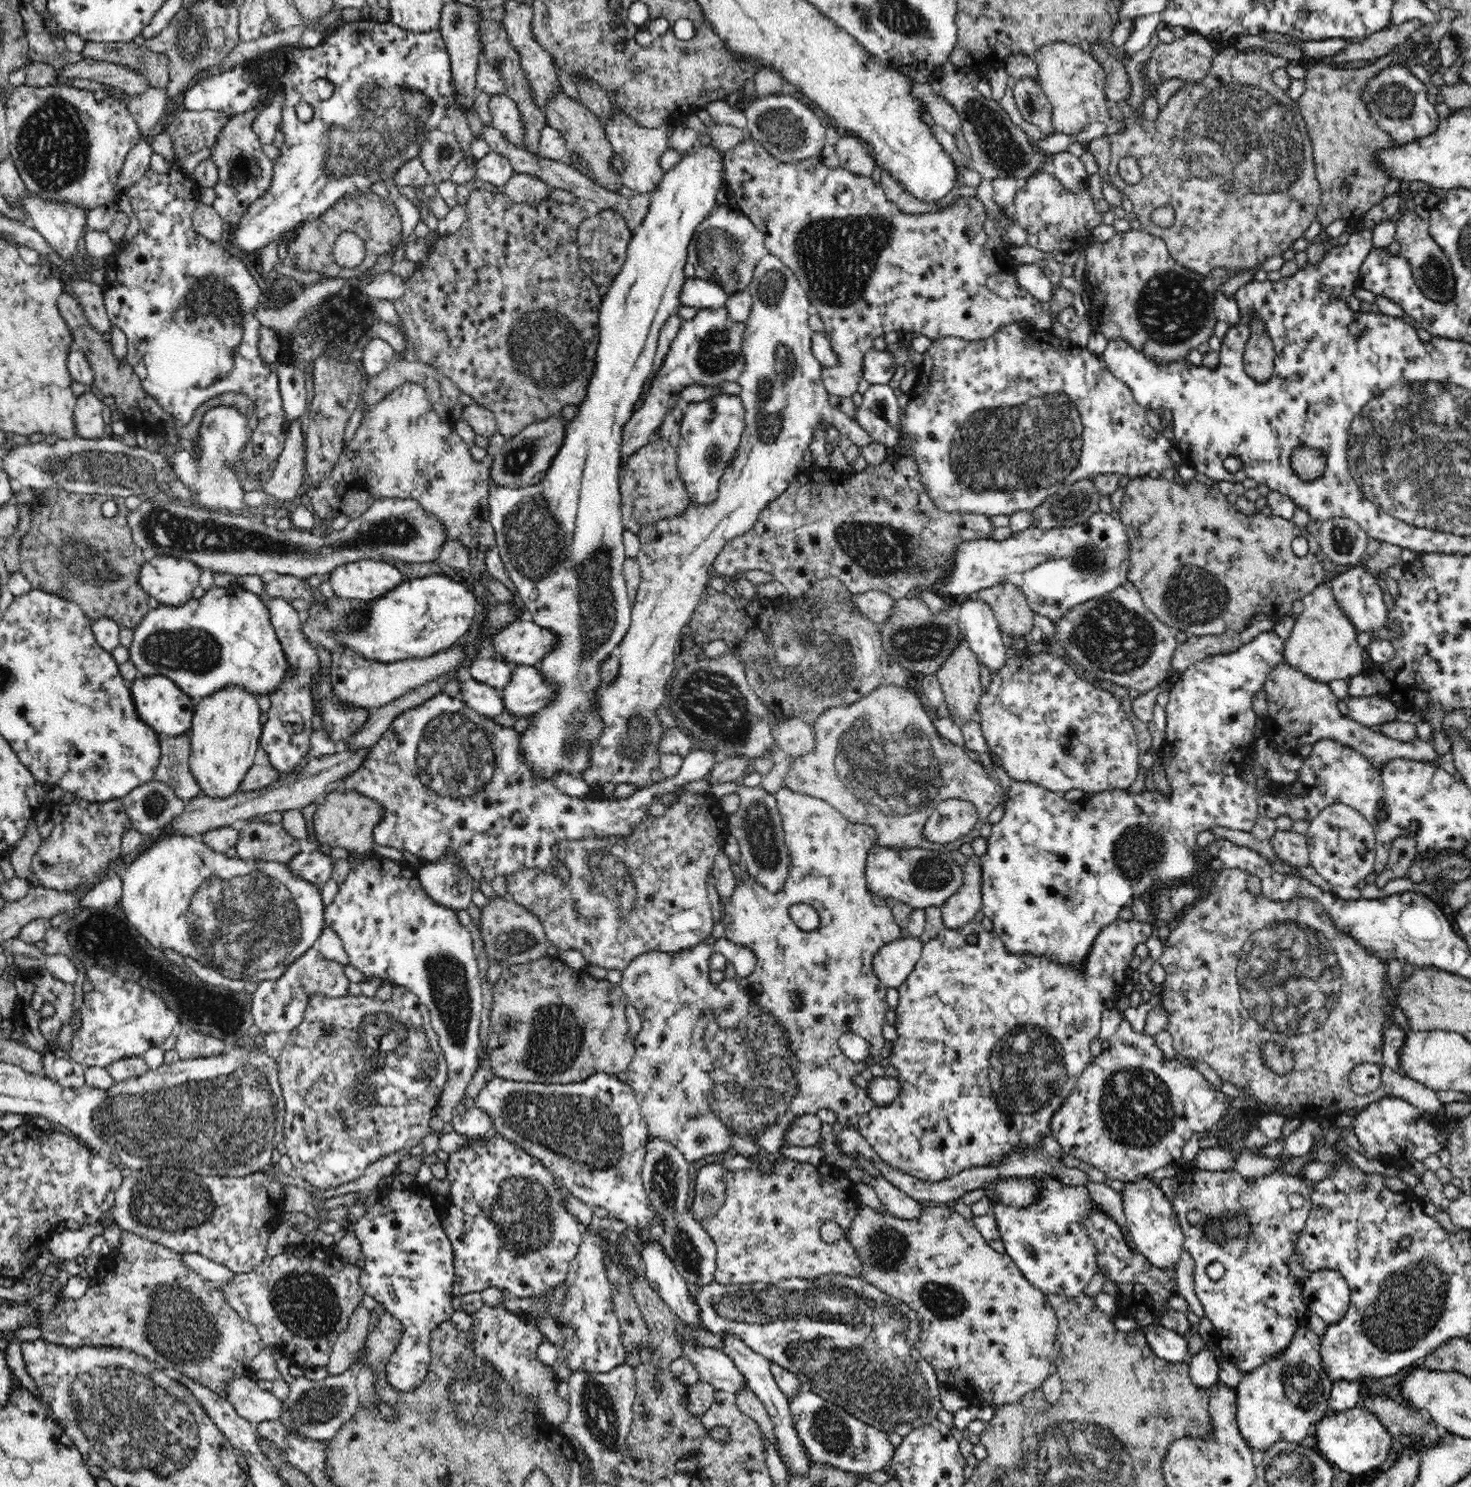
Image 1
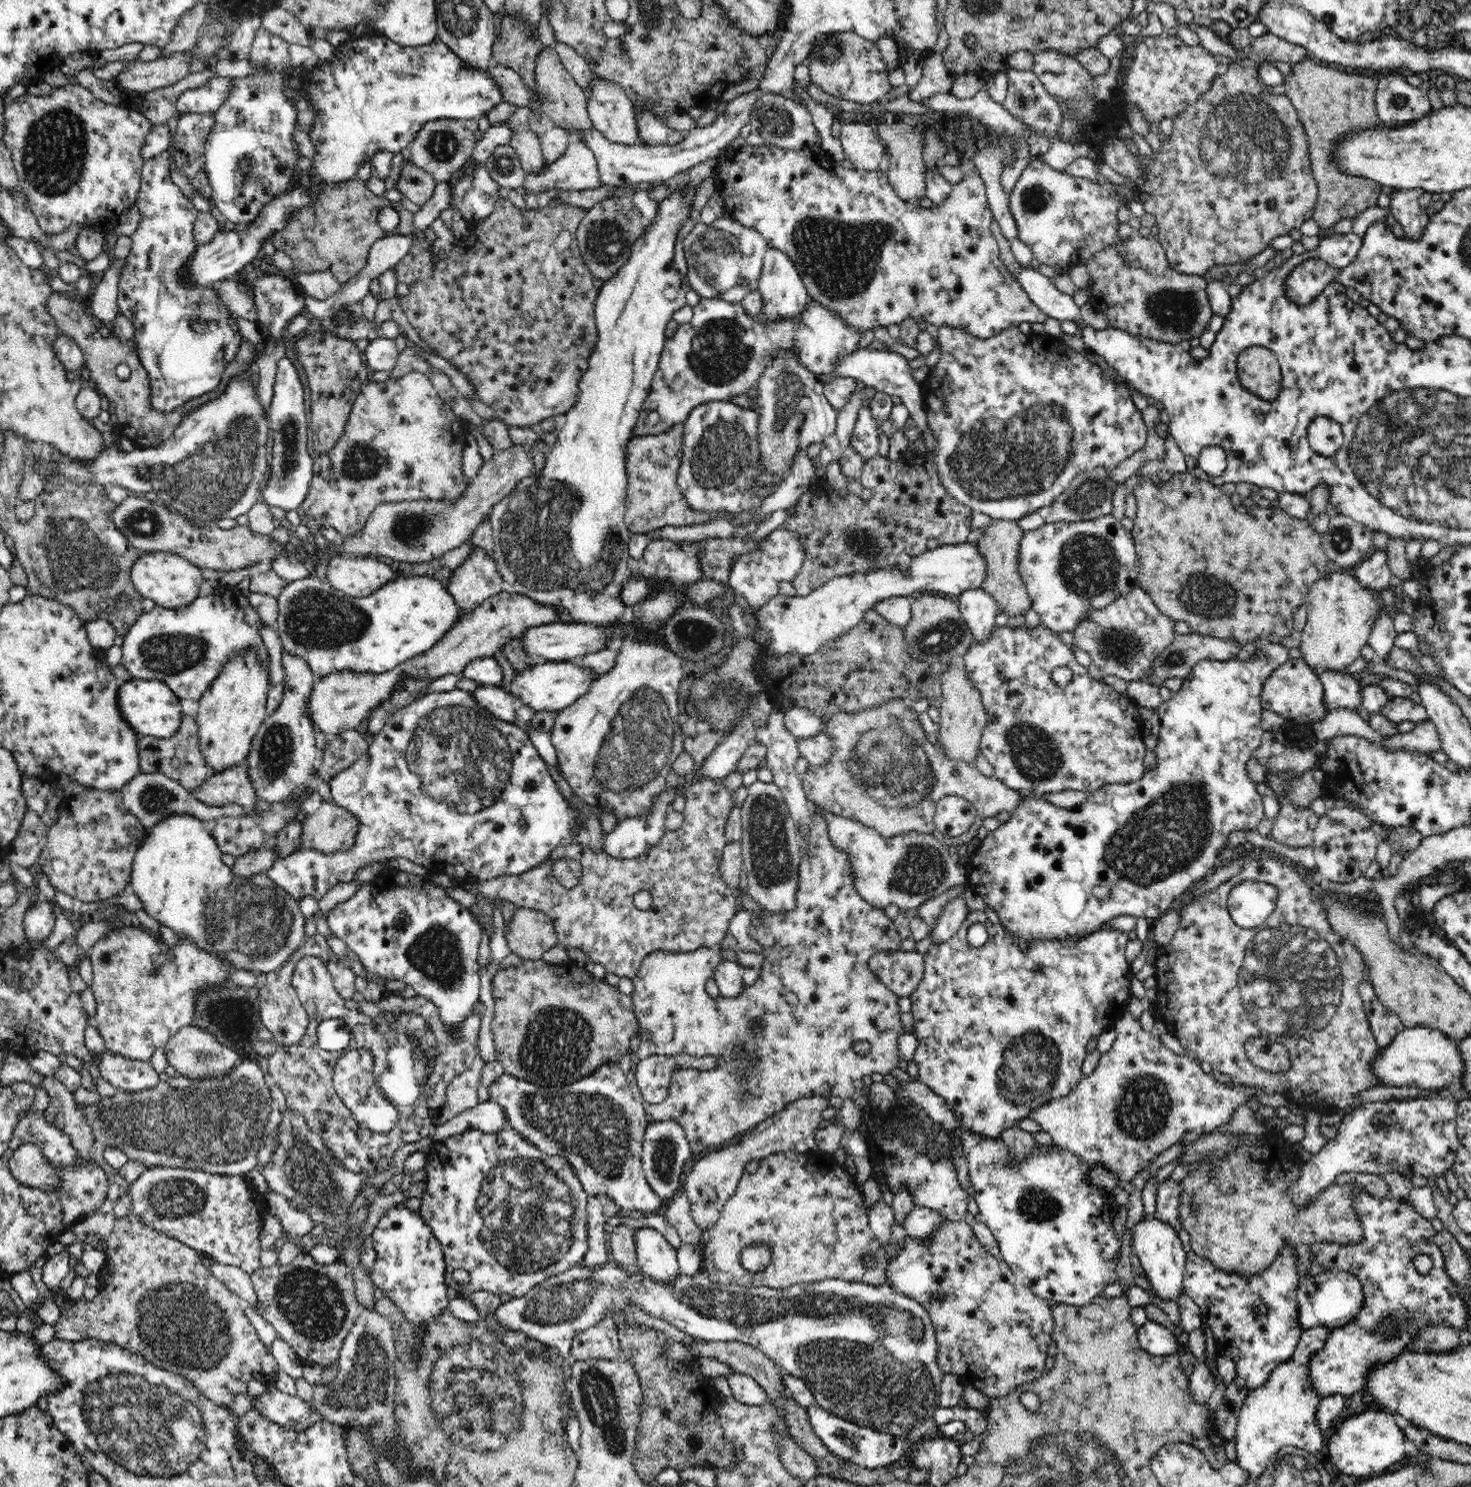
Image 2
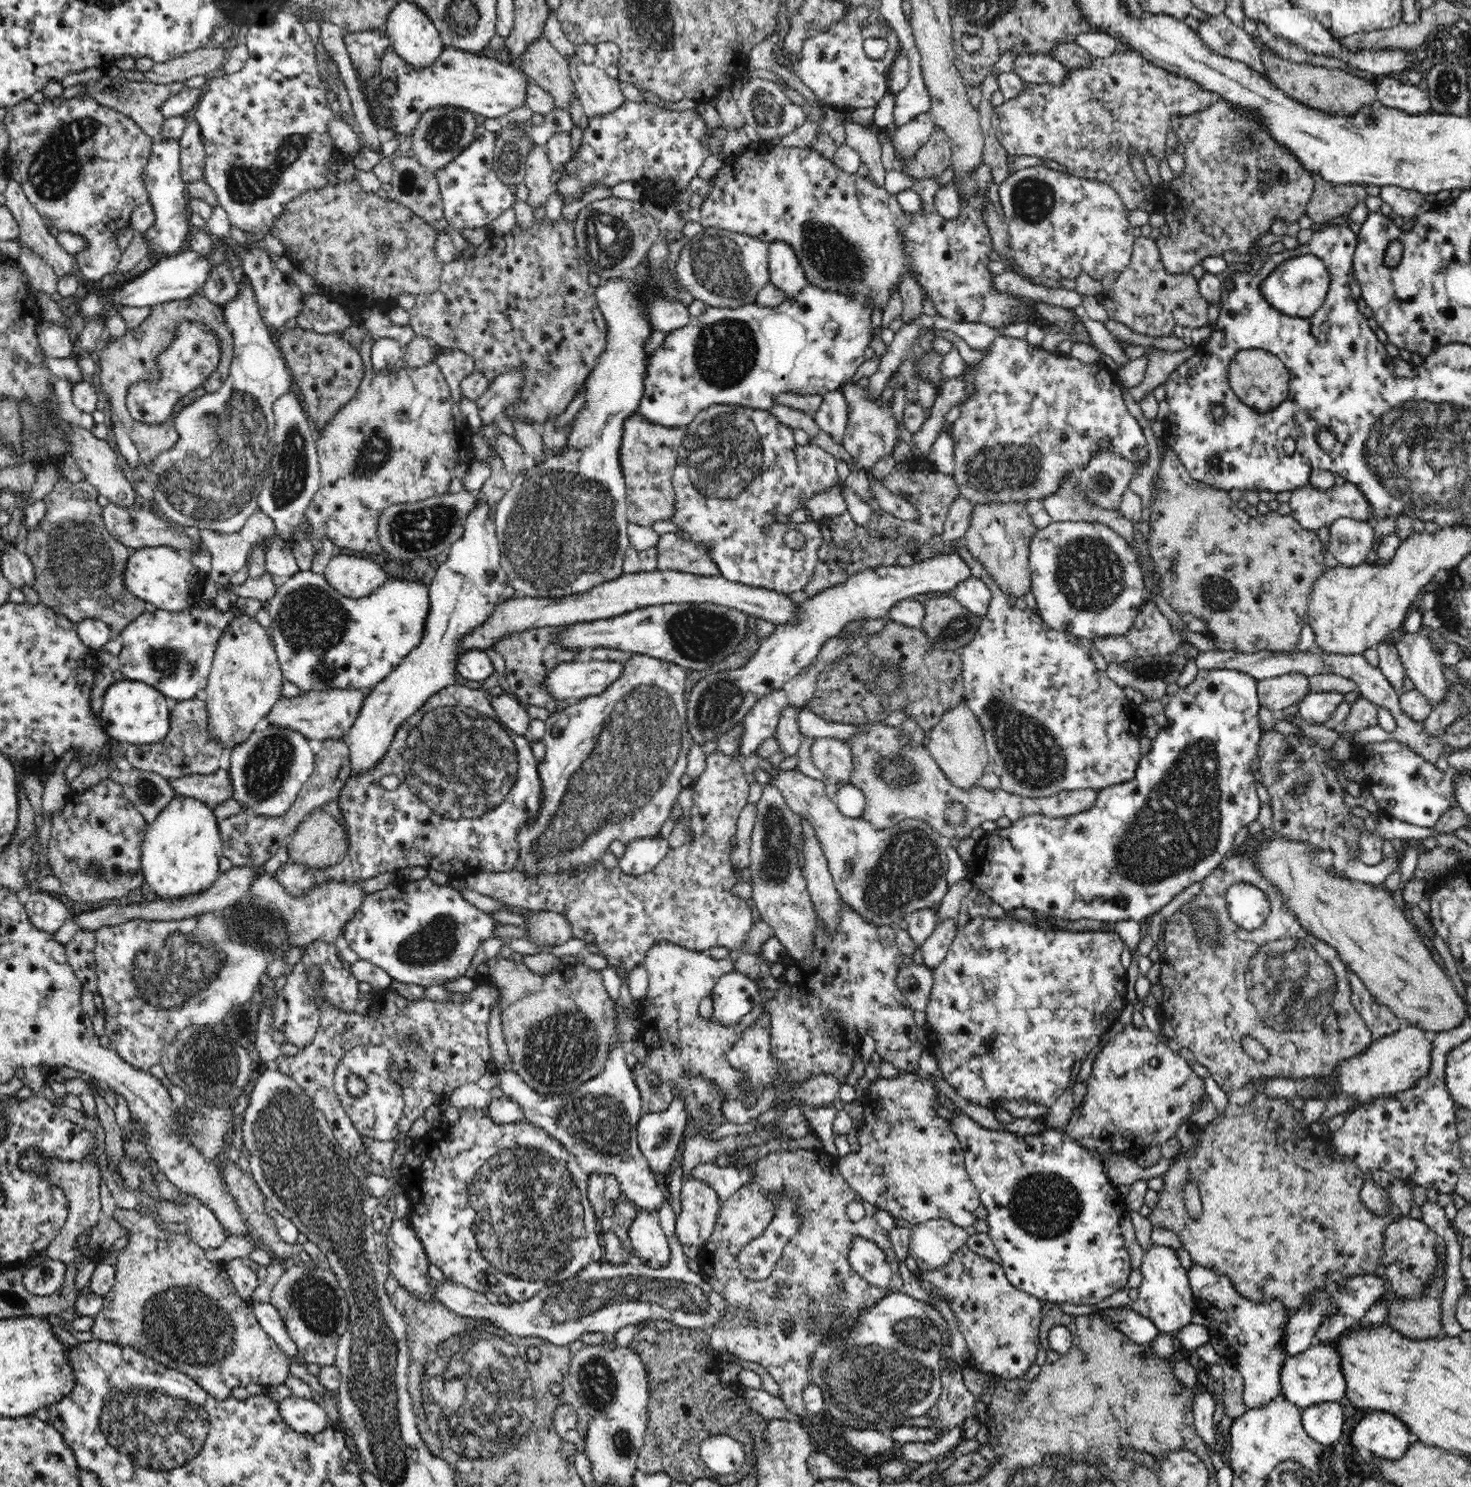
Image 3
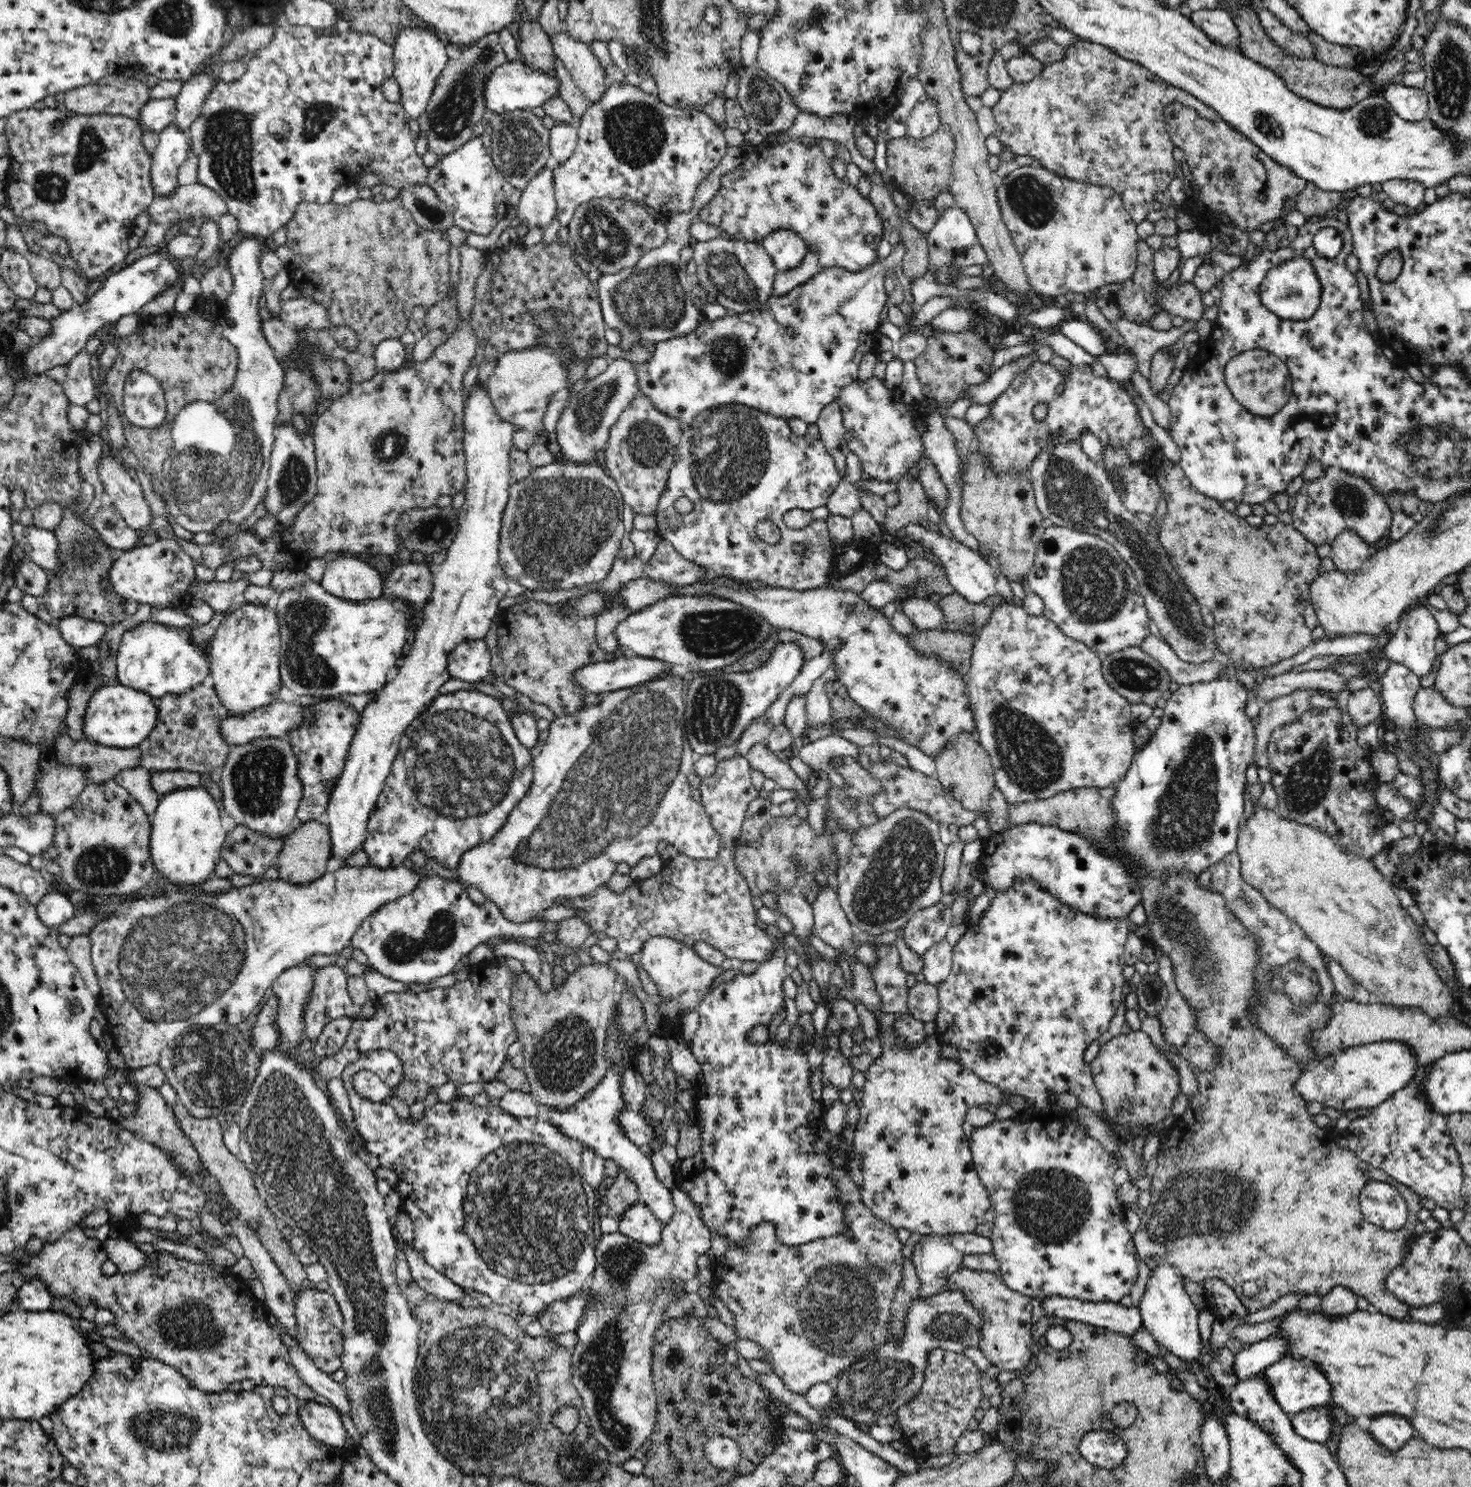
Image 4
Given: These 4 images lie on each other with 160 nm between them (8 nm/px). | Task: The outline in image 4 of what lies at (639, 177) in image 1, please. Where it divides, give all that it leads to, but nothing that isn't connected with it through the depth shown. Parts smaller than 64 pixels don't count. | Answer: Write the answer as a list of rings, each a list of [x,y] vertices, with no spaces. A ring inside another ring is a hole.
[[[564,30],[549,36],[556,58],[570,72],[579,91],[596,104],[608,90],[606,71],[594,57],[591,46],[571,39]]]

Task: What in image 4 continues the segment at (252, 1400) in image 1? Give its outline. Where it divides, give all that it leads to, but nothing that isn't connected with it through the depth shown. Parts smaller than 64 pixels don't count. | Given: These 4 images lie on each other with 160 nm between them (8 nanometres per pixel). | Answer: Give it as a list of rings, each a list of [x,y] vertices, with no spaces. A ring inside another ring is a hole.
[[[315,1400],[307,1401],[298,1410],[298,1420],[317,1441],[339,1447],[346,1444],[348,1433],[342,1425],[342,1418],[330,1404],[323,1405]]]

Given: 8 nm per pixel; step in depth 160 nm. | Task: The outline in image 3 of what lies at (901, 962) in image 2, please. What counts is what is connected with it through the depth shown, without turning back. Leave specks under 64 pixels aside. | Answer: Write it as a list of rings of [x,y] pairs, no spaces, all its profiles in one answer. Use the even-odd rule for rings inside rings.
[[[913,962],[911,965],[904,966],[896,974],[896,985],[898,985],[911,1008],[918,1012],[926,1010],[933,982],[932,969],[924,964]]]

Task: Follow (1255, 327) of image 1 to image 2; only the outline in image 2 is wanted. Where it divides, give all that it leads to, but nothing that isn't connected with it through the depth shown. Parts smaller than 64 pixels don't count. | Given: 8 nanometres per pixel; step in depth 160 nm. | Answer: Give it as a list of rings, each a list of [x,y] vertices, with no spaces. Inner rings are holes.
[[[1252,346],[1240,352],[1237,358],[1237,375],[1246,389],[1262,399],[1275,400],[1282,388],[1278,357],[1264,346]]]

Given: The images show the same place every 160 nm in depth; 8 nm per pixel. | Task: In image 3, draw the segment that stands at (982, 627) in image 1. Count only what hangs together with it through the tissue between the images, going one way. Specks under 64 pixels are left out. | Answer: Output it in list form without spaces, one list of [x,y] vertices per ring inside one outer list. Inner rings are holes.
[[[972,575],[970,580],[964,580],[964,582],[958,584],[953,591],[952,596],[954,596],[967,611],[970,611],[970,614],[974,614],[980,618],[985,617],[985,614],[989,610],[991,591],[980,578],[975,578]]]

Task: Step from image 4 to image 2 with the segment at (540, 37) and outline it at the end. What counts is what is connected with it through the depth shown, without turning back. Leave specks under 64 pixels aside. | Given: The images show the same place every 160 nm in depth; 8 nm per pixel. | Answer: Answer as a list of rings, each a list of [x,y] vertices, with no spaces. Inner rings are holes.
[[[546,46],[538,54],[535,88],[540,97],[541,109],[551,118],[555,126],[569,130],[571,134],[581,134],[581,140],[584,140],[584,134],[593,128],[589,117],[588,98],[583,88],[574,81],[574,78],[562,65],[555,48]]]

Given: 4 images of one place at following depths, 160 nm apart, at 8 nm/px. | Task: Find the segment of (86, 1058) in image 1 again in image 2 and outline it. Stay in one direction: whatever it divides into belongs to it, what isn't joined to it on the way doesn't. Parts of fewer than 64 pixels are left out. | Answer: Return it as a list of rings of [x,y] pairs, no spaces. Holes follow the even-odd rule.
[[[123,927],[102,937],[90,948],[88,954],[93,966],[93,981],[90,988],[98,1002],[98,1012],[88,1022],[102,1034],[106,1050],[129,1060],[150,1061],[156,1050],[165,1049],[170,1038],[175,1036],[180,1028],[192,1025],[198,996],[210,986],[220,987],[222,982],[227,982],[229,971],[234,970],[227,966],[226,962],[198,950],[198,947],[182,938],[178,938],[178,943],[172,946],[170,952],[164,948],[166,956],[170,954],[170,960],[166,960],[166,956],[162,956],[162,952],[154,948],[154,944],[158,944],[160,940],[162,940],[160,937],[152,938],[150,932],[144,928]]]

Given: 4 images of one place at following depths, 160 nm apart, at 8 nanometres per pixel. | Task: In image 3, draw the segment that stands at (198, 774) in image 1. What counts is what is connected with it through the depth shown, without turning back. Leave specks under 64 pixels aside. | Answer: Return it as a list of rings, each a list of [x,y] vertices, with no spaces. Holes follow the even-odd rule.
[[[242,612],[220,638],[209,679],[202,693],[207,712],[207,734],[210,740],[224,748],[227,748],[225,743],[232,738],[237,742],[235,746],[244,743],[252,734],[256,722],[268,715],[272,707],[283,697],[284,682],[285,678],[277,660],[271,635],[258,623],[256,617]]]

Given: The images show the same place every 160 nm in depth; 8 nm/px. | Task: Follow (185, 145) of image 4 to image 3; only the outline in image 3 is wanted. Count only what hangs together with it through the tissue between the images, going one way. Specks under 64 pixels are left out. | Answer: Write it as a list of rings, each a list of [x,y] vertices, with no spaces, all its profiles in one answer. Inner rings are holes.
[[[162,139],[162,140],[155,140],[152,148],[151,148],[151,153],[147,162],[147,166],[145,168],[145,172],[143,174],[143,180],[144,180],[144,185],[146,187],[147,190],[147,194],[150,197],[150,200],[148,200],[147,202],[150,203],[151,206],[151,210],[154,211],[154,221],[151,224],[150,228],[148,228],[148,234],[144,234],[144,238],[145,236],[148,236],[148,240],[150,240],[150,252],[156,252],[156,254],[174,254],[174,252],[178,252],[180,250],[180,247],[189,244],[189,236],[190,236],[190,231],[192,229],[191,225],[190,225],[190,212],[189,209],[186,209],[186,207],[188,208],[188,206],[186,205],[186,195],[184,196],[184,194],[186,194],[186,184],[183,182],[183,179],[181,178],[181,169],[180,169],[180,145],[178,142],[178,139]]]

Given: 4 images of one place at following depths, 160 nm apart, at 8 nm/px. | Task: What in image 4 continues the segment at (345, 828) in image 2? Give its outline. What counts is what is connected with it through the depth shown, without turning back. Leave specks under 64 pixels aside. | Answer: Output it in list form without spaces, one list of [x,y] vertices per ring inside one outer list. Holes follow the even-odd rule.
[[[311,819],[301,823],[290,836],[284,839],[284,846],[276,864],[280,879],[289,881],[290,884],[308,884],[318,880],[326,872],[332,852],[332,835],[328,826],[320,820]]]

